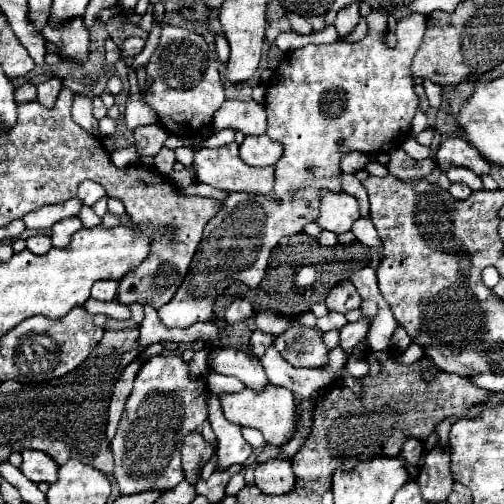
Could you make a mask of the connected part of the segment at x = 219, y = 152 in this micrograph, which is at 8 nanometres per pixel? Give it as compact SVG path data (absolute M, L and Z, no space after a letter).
M229 143L217 149L199 149L195 151L195 175L201 183L209 183L217 189L225 189L225 191L247 191L247 193L255 193L255 195L263 195L269 199L275 199L275 191L273 191L273 181L275 181L275 169L273 167L251 167L247 163L243 163L243 159L239 157L239 147L237 143Z

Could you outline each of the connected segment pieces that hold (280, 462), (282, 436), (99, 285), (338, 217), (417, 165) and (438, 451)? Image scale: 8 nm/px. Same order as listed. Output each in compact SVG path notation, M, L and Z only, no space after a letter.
M269 459L255 469L255 485L269 495L291 493L297 485L293 463L289 459Z
M267 385L267 391L263 391L263 393L243 389L233 395L221 395L219 399L221 399L225 419L229 419L231 423L243 425L243 427L259 429L267 443L281 447L293 439L297 421L295 421L295 405L293 405L293 397L291 397L289 389L277 387L277 385Z
M113 279L97 281L91 287L91 297L99 299L99 301L111 301L115 297L115 293L117 293L117 281L113 281Z
M319 191L319 217L315 223L321 229L333 233L351 231L351 225L359 219L359 201L349 193Z
M395 149L391 153L391 159L387 163L387 171L401 179L401 181L409 181L409 179L425 179L427 175L431 175L431 171L435 169L435 161L431 157L423 159L423 161L413 161L413 159L403 159L403 151Z
M433 447L433 449L427 451L423 469L417 475L417 485L419 485L421 495L423 495L425 501L445 501L447 499L447 495L451 493L451 487L453 487L453 475L451 475L449 465L451 465L449 453L443 447Z

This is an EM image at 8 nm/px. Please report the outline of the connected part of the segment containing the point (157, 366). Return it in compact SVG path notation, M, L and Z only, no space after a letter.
M179 355L149 357L125 403L121 423L111 441L115 457L115 481L121 495L149 489L171 489L185 479L181 467L181 445L189 433L201 433L207 421L207 383L189 373L189 363Z

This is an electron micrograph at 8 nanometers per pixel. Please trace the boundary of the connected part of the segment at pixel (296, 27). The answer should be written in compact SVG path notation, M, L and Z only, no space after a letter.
M285 11L285 17L287 17L287 19L289 19L289 23L291 23L291 31L301 33L301 35L303 35L303 33L311 33L311 31L313 31L305 17L295 15L295 13L291 13L291 11Z

